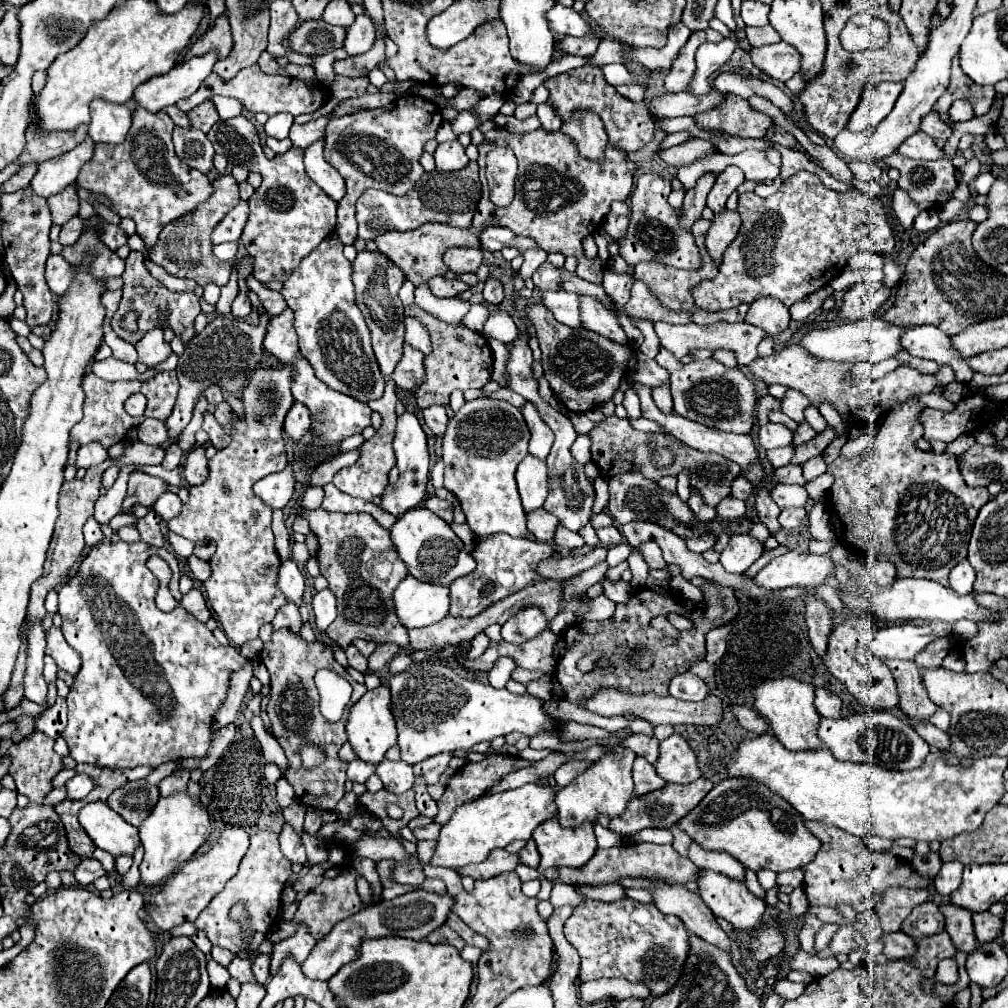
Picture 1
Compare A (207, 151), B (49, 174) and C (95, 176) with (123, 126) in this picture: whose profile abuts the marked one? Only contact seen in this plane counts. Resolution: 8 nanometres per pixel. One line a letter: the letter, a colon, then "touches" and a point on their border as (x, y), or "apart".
A: apart
B: touches (92, 138)
C: touches (127, 132)

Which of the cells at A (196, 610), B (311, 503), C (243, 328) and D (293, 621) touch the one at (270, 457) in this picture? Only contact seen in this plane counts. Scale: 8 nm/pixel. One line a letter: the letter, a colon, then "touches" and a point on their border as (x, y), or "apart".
A: touches (204, 595)
B: apart
C: touches (248, 379)
D: touches (278, 611)

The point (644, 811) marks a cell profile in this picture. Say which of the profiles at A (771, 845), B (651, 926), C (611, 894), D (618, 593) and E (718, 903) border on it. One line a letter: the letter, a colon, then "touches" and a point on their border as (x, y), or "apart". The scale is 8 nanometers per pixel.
A: touches (695, 806)
B: apart
C: apart
D: apart
E: apart

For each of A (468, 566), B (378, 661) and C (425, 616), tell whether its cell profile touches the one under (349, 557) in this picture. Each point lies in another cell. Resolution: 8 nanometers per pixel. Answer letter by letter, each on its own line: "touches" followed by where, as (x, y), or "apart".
A: touches (397, 553)
B: touches (391, 642)
C: touches (394, 607)

